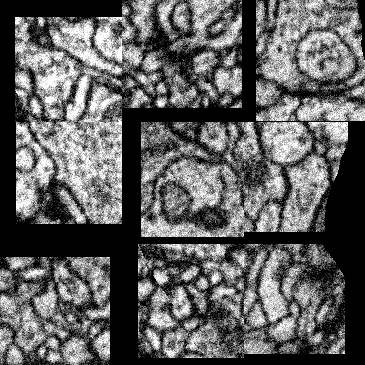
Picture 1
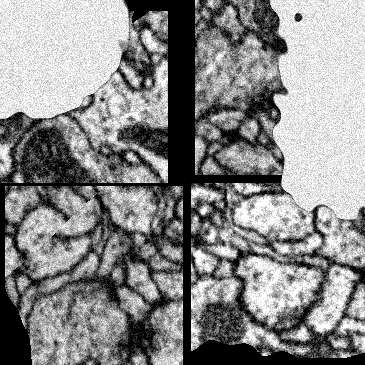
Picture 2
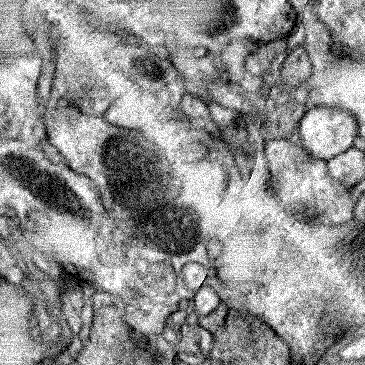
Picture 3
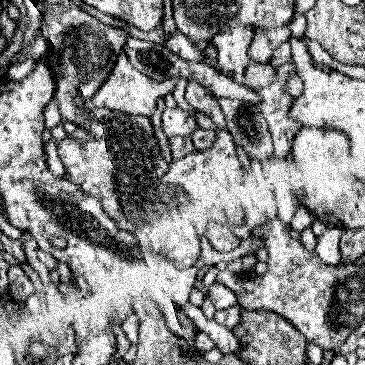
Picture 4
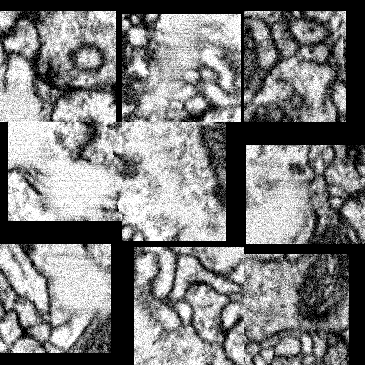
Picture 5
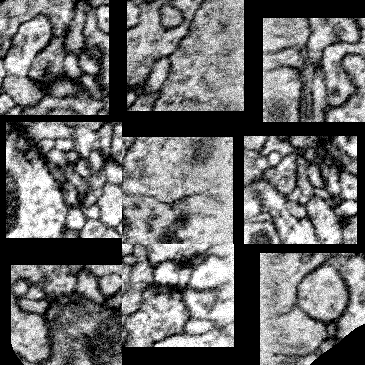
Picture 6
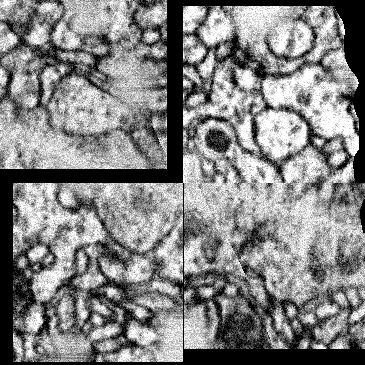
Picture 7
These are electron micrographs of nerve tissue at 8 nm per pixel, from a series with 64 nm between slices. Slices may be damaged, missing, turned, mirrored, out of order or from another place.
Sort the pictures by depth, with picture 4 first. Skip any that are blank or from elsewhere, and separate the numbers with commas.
4, 3, 2, 5, 7, 6, 1

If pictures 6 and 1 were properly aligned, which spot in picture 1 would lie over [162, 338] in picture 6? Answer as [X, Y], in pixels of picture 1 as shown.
[258, 284]

